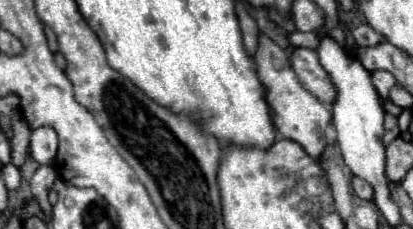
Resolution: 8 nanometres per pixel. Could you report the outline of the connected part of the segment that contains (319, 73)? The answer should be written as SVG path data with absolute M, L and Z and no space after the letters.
M296 48L292 54L292 68L298 74L300 84L310 90L320 102L332 104L336 100L336 88L328 76L328 72L322 68L316 50L310 48Z

